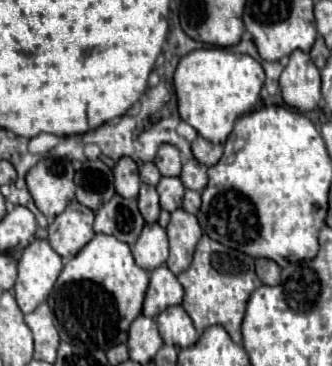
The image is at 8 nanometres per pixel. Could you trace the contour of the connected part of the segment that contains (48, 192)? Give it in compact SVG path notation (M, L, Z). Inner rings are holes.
M43 156L27 172L27 188L35 200L35 206L47 218L61 214L75 198L75 170L69 160Z

